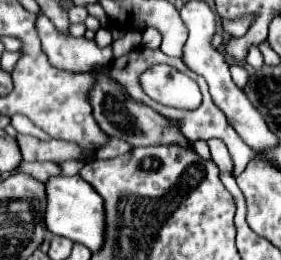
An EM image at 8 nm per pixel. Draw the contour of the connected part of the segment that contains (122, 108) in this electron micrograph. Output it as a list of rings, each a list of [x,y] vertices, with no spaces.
[[[97,68],[99,76],[97,78],[97,84],[91,88],[89,92],[89,102],[93,106],[93,116],[97,120],[97,124],[103,128],[103,132],[111,134],[111,136],[117,136],[117,138],[123,138],[125,142],[129,142],[131,146],[161,146],[161,144],[179,144],[183,148],[193,148],[191,142],[183,136],[183,132],[169,124],[167,118],[163,118],[161,114],[157,114],[155,110],[151,110],[149,106],[141,104],[141,102],[135,102],[117,82],[109,80],[105,76],[105,68]]]

